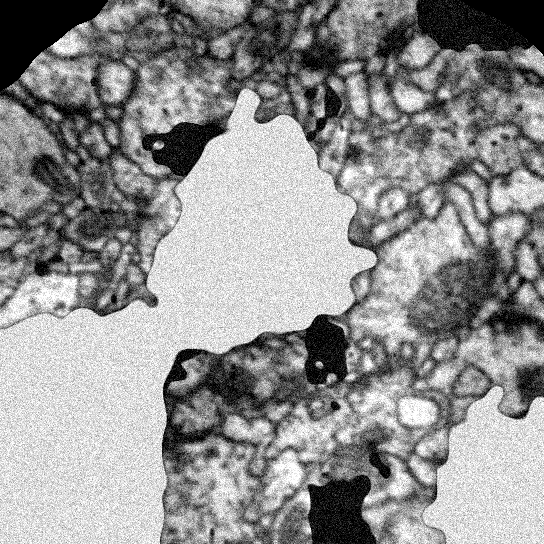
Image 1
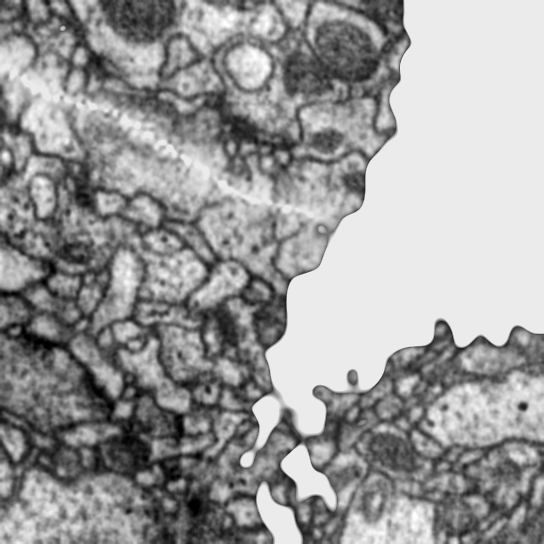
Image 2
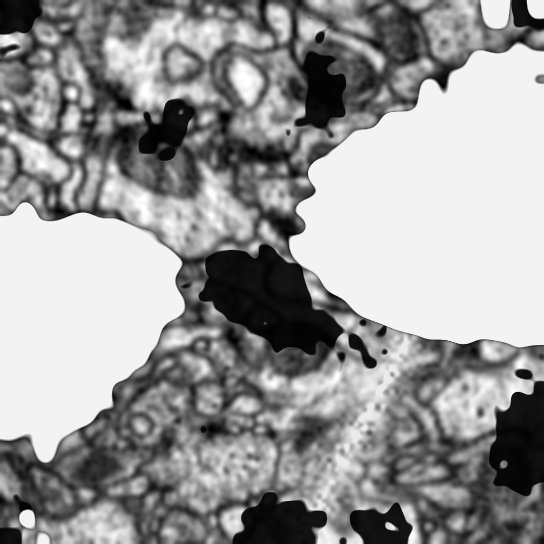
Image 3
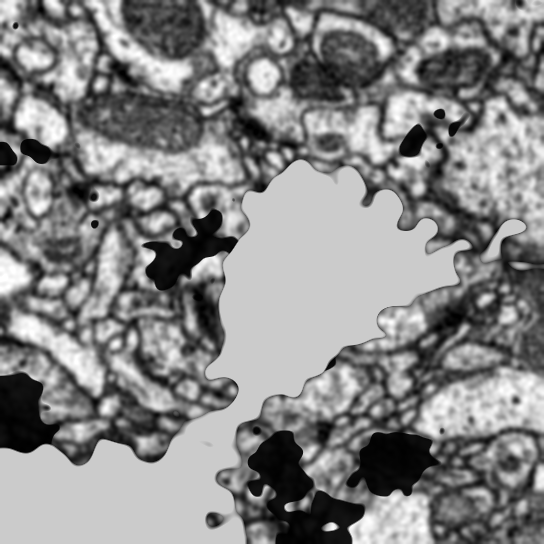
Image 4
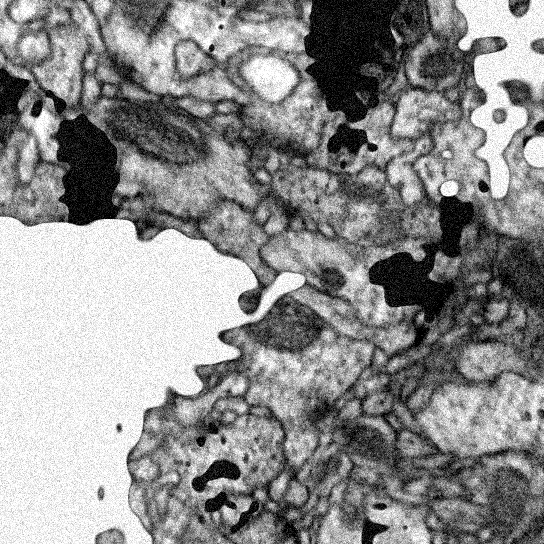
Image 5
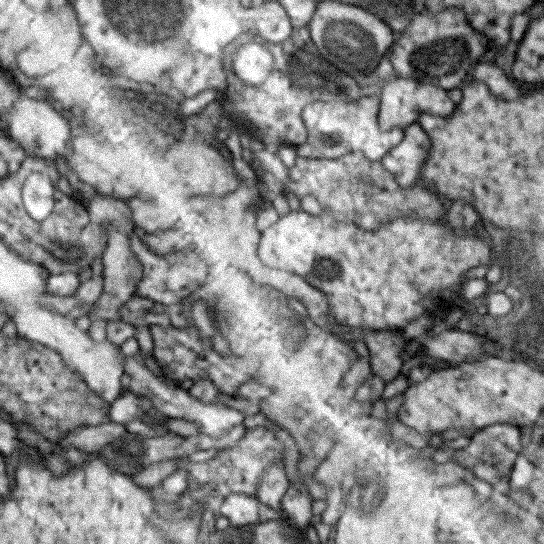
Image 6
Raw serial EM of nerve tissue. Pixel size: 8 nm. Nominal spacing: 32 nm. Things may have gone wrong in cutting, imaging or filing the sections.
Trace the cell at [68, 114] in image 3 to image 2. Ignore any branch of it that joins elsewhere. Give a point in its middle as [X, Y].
[77, 80]

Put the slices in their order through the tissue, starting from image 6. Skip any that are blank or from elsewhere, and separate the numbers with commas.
6, 4, 2, 5, 1, 3

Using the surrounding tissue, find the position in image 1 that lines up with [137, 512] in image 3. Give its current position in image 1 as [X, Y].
[202, 27]

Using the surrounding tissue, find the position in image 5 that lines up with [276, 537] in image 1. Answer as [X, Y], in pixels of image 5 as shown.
[455, 71]

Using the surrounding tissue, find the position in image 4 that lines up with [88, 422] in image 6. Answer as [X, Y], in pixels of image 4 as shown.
[77, 417]

